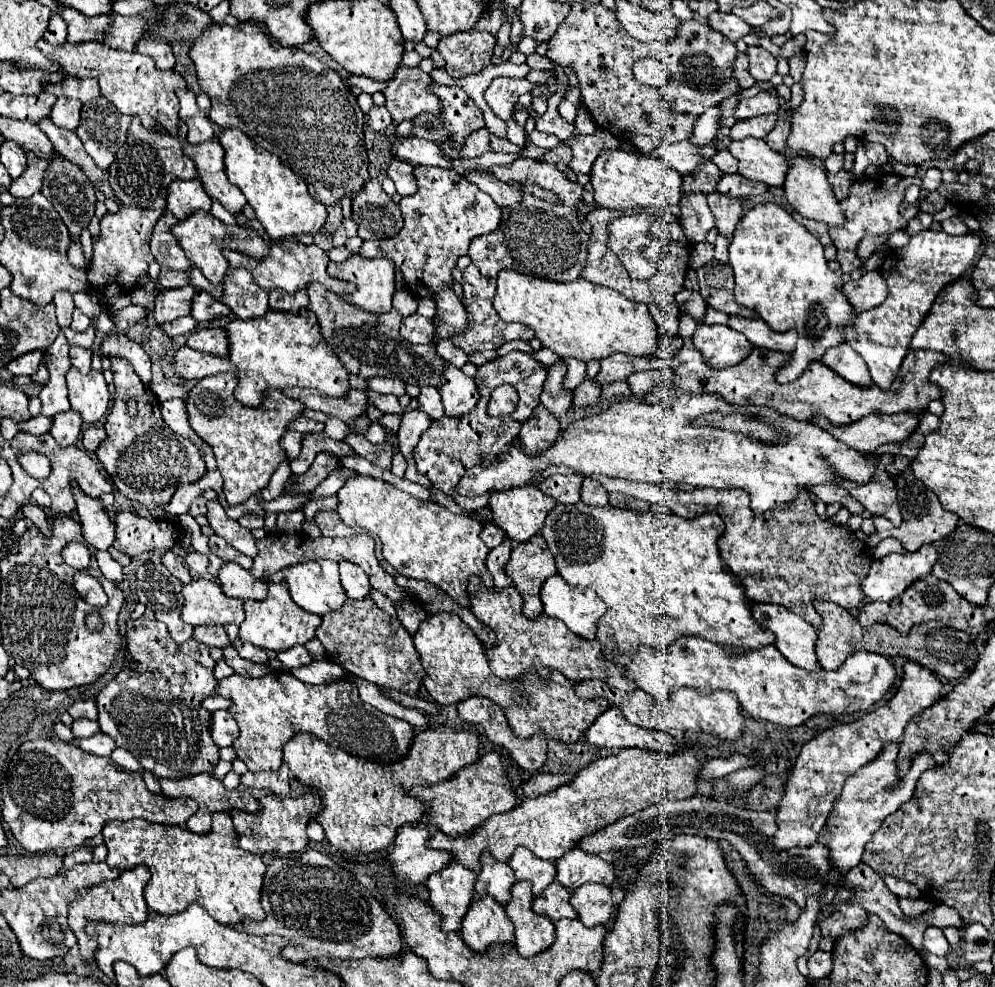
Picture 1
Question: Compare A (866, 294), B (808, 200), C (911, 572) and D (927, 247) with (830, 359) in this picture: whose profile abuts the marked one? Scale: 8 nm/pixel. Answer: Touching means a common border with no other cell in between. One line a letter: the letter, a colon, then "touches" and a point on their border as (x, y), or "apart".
A: apart
B: apart
C: apart
D: touches (861, 358)

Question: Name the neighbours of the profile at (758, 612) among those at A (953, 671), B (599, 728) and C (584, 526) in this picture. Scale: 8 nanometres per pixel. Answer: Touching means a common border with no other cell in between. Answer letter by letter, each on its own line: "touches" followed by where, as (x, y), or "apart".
A: touches (815, 649)
B: apart
C: touches (759, 623)

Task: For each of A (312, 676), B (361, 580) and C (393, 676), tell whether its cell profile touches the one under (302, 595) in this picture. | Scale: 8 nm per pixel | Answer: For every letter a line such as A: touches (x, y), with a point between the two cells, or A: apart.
A: apart
B: touches (340, 581)
C: touches (335, 609)

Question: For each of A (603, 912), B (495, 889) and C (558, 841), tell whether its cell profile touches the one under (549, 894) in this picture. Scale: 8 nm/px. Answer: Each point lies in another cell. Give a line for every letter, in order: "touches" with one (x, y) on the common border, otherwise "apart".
A: touches (572, 906)
B: apart
C: apart

